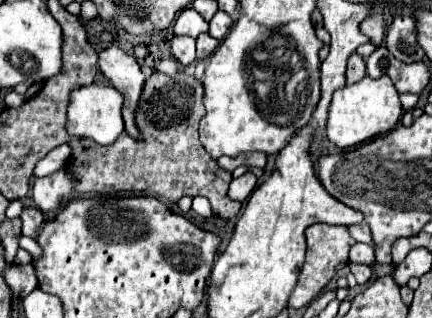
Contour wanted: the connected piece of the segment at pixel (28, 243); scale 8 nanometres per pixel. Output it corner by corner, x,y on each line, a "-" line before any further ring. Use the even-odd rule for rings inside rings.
23,234
19,237
19,246
32,254
33,259
39,259
43,254
42,249
39,247
35,239
27,237

